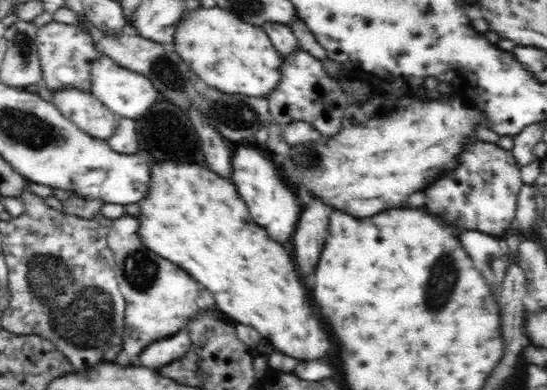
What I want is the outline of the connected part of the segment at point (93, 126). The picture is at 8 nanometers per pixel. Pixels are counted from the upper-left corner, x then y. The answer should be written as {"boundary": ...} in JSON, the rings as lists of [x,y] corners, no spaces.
{"boundary":[[[67,89],[52,95],[52,103],[61,114],[83,132],[107,141],[117,130],[119,117],[91,93]]]}

